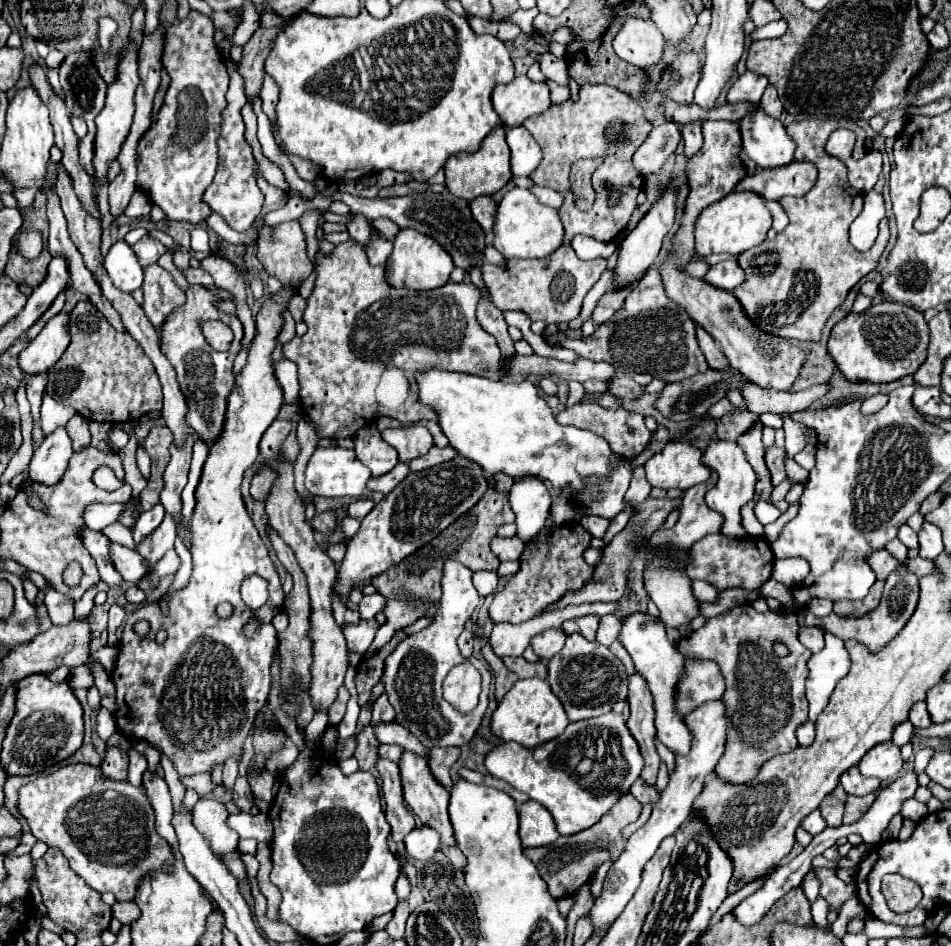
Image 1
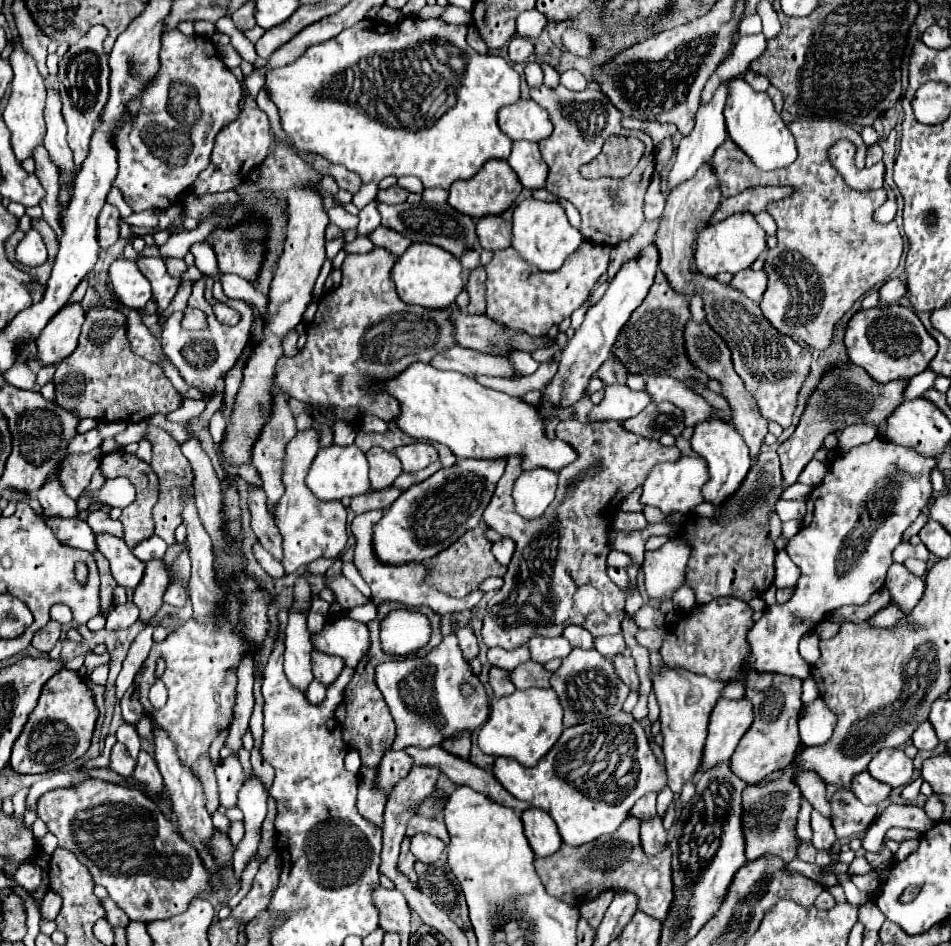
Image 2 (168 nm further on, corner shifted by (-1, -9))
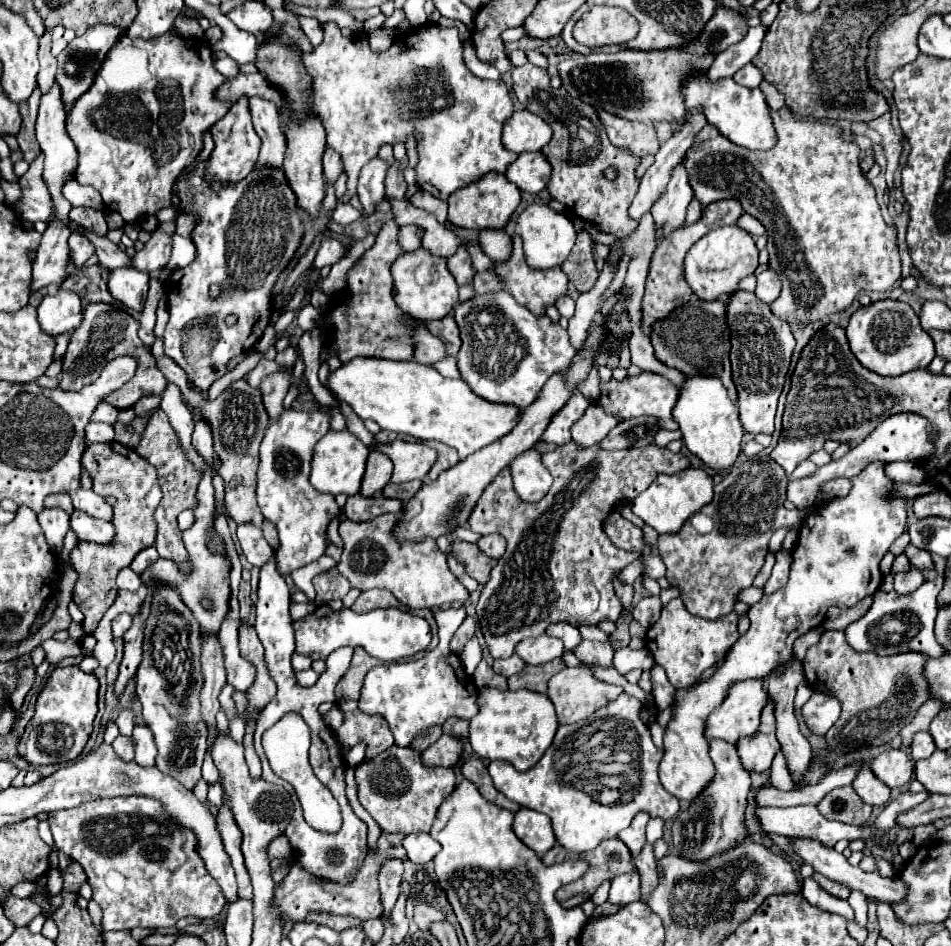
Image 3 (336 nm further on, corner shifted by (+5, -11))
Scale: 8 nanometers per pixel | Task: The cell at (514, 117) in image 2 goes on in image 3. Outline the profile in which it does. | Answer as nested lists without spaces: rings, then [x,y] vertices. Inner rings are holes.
[[[518,110],[504,122],[502,144],[512,152],[540,150],[552,138],[552,128],[530,110]]]

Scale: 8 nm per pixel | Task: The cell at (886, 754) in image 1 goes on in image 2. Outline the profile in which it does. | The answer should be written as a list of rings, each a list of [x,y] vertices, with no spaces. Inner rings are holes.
[[[884,748],[872,758],[868,772],[892,788],[906,786],[912,780],[912,758],[908,758],[900,748]]]

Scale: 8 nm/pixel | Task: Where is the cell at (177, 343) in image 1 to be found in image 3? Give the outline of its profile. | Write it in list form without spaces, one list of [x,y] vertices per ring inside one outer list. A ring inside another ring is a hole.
[[[202,162],[202,164],[196,166],[194,174],[190,174],[186,180],[180,180],[180,182],[176,184],[176,188],[178,188],[178,196],[180,196],[180,208],[184,208],[186,214],[198,214],[198,216],[200,216],[198,226],[196,226],[194,232],[192,232],[192,240],[194,240],[194,244],[196,244],[196,248],[198,248],[198,256],[196,256],[196,262],[192,262],[192,266],[186,266],[184,270],[174,270],[174,272],[168,276],[166,284],[164,284],[164,286],[166,286],[166,292],[168,292],[168,312],[170,312],[170,320],[168,320],[168,326],[166,326],[166,330],[164,330],[164,354],[170,356],[178,366],[182,366],[182,370],[188,374],[190,384],[194,384],[198,390],[208,390],[214,380],[218,380],[220,376],[224,376],[224,374],[228,372],[228,370],[226,370],[228,362],[230,362],[234,356],[248,352],[248,350],[256,344],[256,340],[262,336],[264,328],[268,326],[270,314],[272,314],[272,286],[274,286],[278,274],[286,268],[286,264],[288,264],[290,258],[294,256],[294,252],[296,252],[296,248],[298,248],[298,244],[300,244],[300,238],[302,238],[302,232],[304,232],[304,230],[302,230],[300,210],[296,208],[294,194],[292,194],[292,190],[290,190],[288,180],[284,178],[284,172],[282,172],[282,170],[252,170],[252,174],[248,174],[248,176],[246,176],[242,182],[238,182],[238,184],[218,184],[218,182],[216,182],[216,184],[206,184],[206,182],[204,182],[204,162]],[[214,282],[216,282],[216,284],[222,284],[222,288],[224,288],[224,294],[222,294],[218,300],[210,300],[210,296],[208,296],[208,288],[210,288],[210,284],[214,284]],[[228,314],[234,314],[234,316],[238,318],[238,324],[236,324],[236,326],[226,326],[226,324],[224,324],[224,318],[226,318]]]

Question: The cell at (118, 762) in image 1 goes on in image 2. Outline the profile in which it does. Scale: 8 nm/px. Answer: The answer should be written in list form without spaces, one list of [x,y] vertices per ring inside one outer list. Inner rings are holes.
[[[116,742],[112,748],[112,756],[110,756],[110,768],[120,776],[132,776],[134,766],[136,766],[136,760],[128,754],[126,746]]]

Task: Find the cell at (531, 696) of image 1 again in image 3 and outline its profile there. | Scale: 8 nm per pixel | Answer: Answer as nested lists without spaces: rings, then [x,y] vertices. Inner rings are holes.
[[[482,686],[478,688],[476,700],[480,712],[470,722],[470,744],[472,750],[484,760],[508,760],[516,770],[524,772],[532,768],[546,748],[552,744],[558,722],[554,704],[546,694],[532,690],[496,690]]]

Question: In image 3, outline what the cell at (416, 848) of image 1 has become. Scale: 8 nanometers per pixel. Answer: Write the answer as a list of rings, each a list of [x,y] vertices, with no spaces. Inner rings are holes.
[[[408,834],[404,838],[404,848],[408,852],[408,860],[414,864],[426,864],[438,854],[440,844],[430,834]]]

